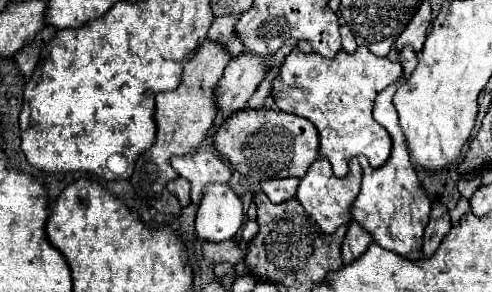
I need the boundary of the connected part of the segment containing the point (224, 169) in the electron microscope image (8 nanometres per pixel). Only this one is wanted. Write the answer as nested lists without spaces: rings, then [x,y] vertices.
[[[198,150],[194,156],[174,156],[170,160],[172,168],[192,184],[192,202],[200,202],[204,188],[212,182],[226,184],[232,178],[232,168],[218,152]]]

